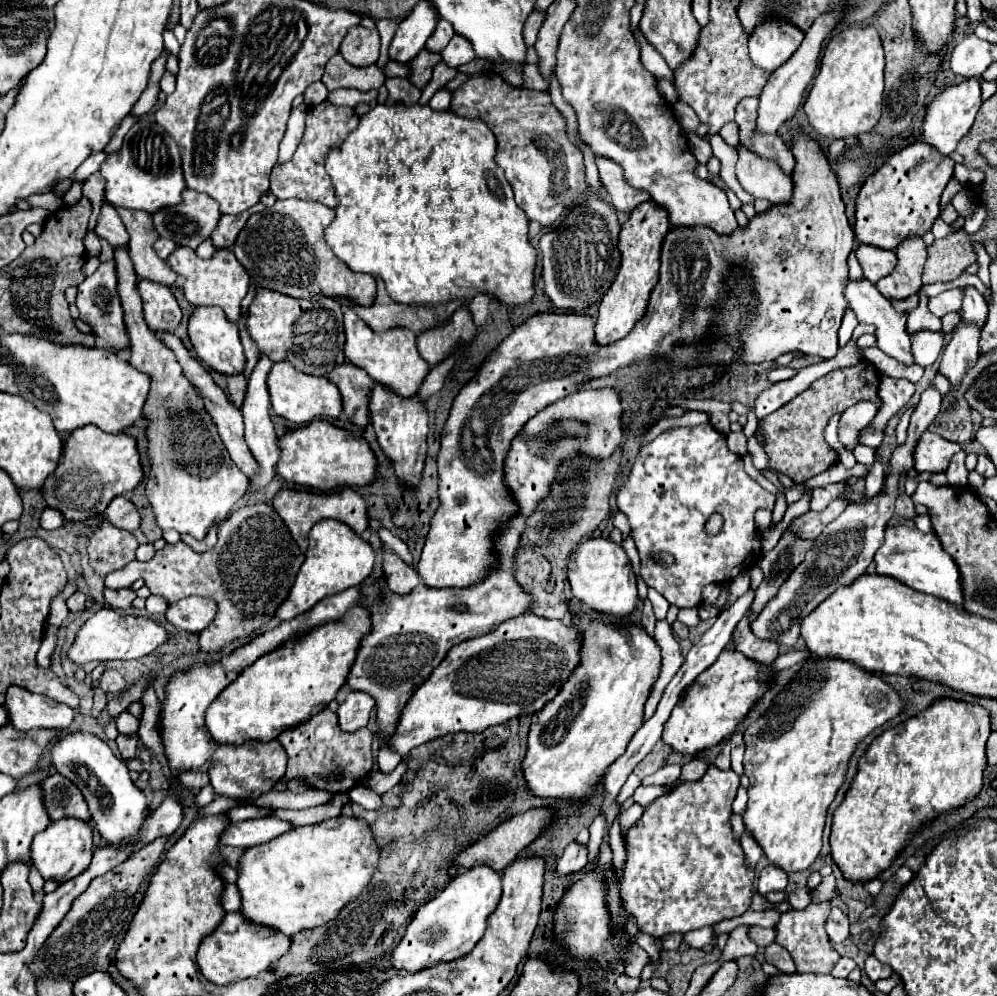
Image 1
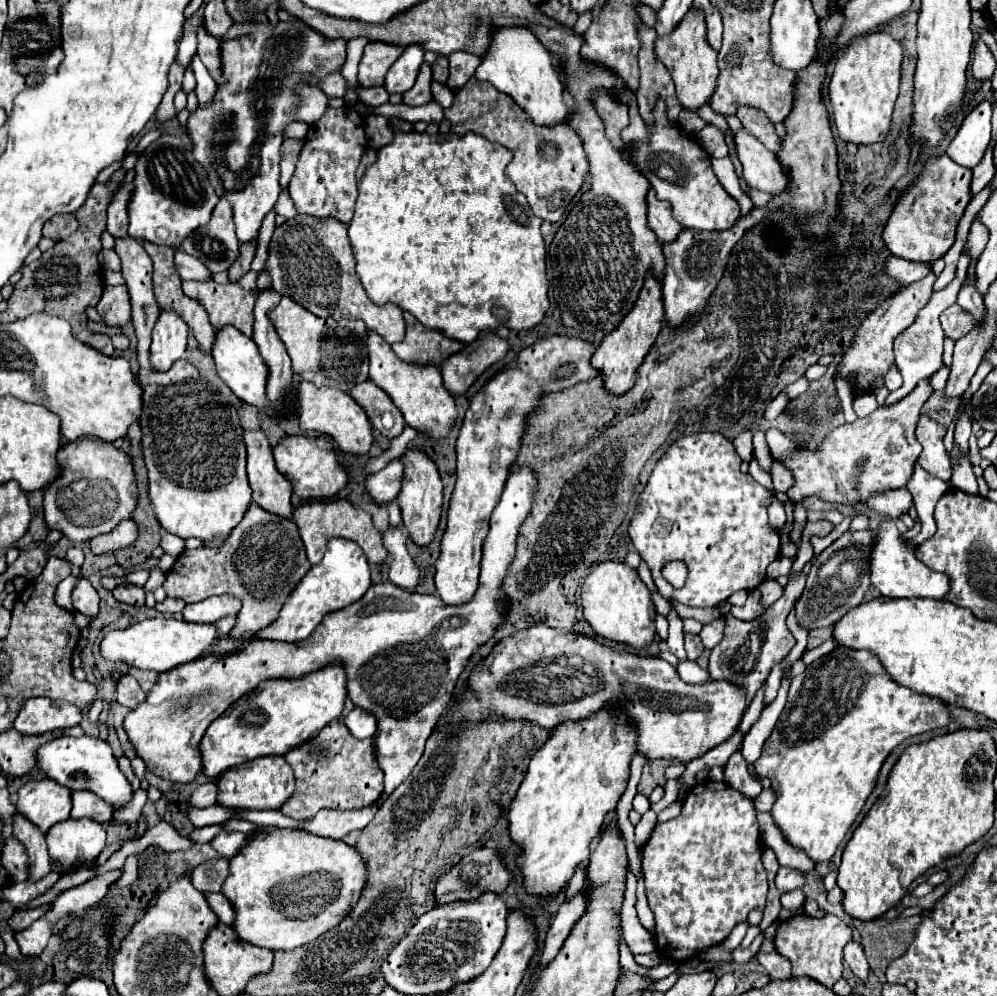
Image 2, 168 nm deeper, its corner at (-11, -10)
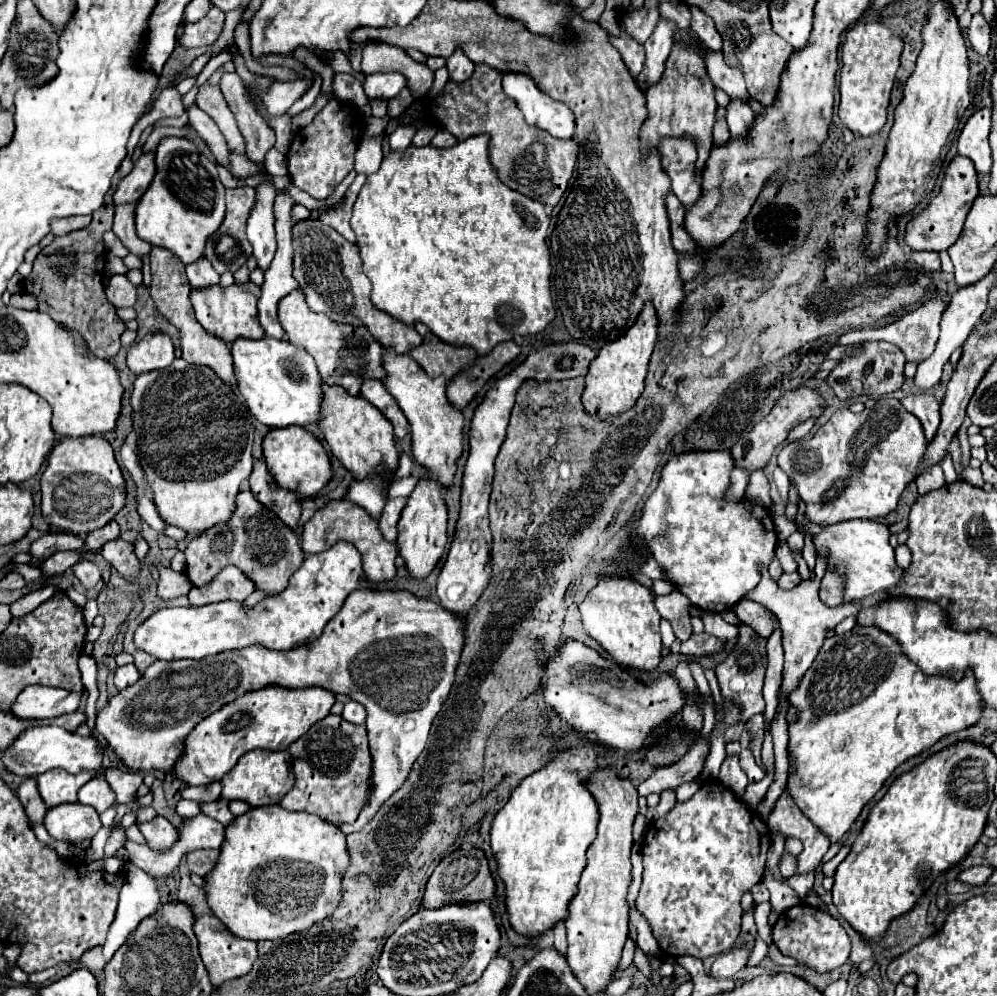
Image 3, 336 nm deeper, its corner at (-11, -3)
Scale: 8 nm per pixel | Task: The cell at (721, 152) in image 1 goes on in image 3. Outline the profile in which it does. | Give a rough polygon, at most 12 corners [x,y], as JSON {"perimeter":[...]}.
{"perimeter":[[715,121],[713,145],[723,145],[731,139],[727,121]]}

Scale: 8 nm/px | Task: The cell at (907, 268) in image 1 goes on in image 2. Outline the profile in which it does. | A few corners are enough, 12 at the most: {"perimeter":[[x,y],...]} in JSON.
{"perimeter":[[937,276],[867,314],[839,362],[867,390],[883,386],[893,340],[929,302]]}

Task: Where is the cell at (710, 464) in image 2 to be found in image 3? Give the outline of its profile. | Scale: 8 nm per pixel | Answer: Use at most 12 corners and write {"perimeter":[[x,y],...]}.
{"perimeter":[[729,451],[671,457],[637,527],[673,585],[723,613],[777,547],[723,499]]}

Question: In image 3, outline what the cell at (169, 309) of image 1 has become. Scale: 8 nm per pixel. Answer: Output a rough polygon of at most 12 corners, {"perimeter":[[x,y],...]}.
{"perimeter":[[147,335],[129,349],[131,373],[165,369],[175,351],[167,335]]}

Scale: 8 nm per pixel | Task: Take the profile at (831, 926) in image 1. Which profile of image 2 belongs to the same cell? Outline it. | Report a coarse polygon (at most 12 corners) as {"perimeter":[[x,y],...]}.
{"perimeter":[[847,942],[845,962],[857,978],[865,980],[869,964],[861,944]]}

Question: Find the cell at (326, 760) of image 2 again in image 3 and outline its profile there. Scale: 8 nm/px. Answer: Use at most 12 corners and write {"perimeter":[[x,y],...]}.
{"perimeter":[[327,715],[291,743],[279,805],[355,821],[373,767],[365,727]]}

